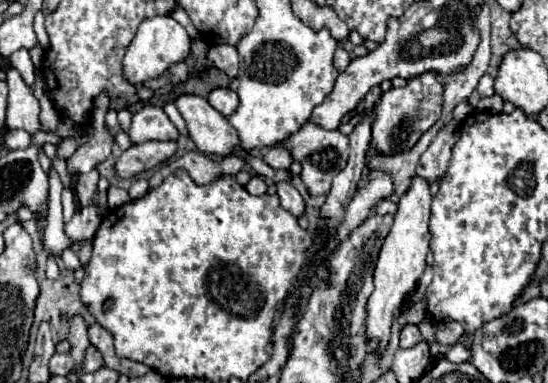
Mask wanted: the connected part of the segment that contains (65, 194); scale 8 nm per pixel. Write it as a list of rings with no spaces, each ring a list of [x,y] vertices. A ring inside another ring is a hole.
[[[65,188],[65,190],[62,191],[62,207],[63,219],[66,224],[71,220],[76,211],[75,195],[71,188]]]

